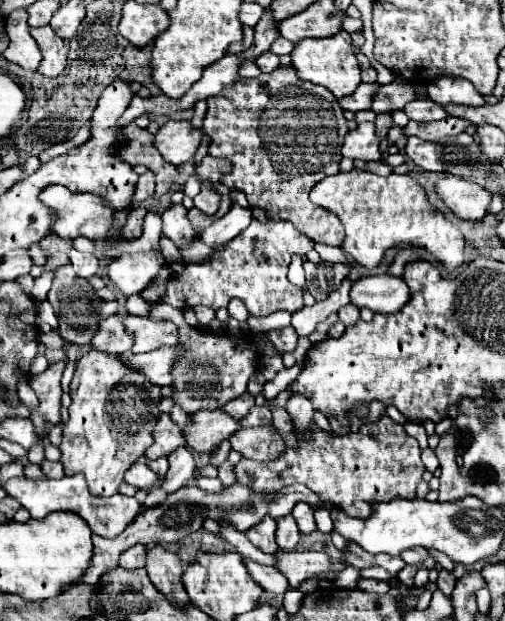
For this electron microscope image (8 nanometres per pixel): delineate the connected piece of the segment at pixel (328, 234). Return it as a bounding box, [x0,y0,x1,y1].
[202,65,348,245]

